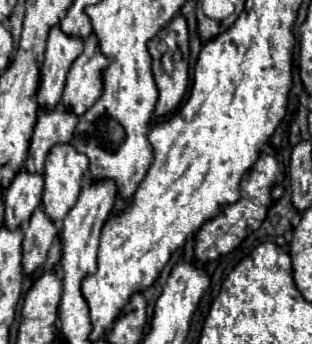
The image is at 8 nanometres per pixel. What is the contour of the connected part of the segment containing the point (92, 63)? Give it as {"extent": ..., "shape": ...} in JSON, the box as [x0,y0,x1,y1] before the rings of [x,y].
{"extent":[63,33,109,115],"shape":[[[91,33],[85,41],[83,53],[69,69],[63,105],[73,109],[75,115],[83,115],[103,93],[103,69],[109,67],[109,57],[99,51],[97,37]]]}

